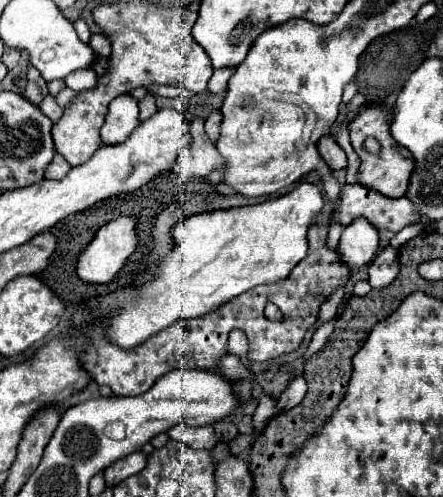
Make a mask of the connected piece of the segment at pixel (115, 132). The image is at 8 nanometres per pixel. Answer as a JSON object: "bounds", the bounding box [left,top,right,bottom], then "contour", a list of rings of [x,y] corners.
{"bounds":[100,95,138,145],"contour":[[[118,95],[110,103],[104,125],[100,129],[102,145],[116,145],[126,141],[138,123],[138,101],[130,95]]]}

